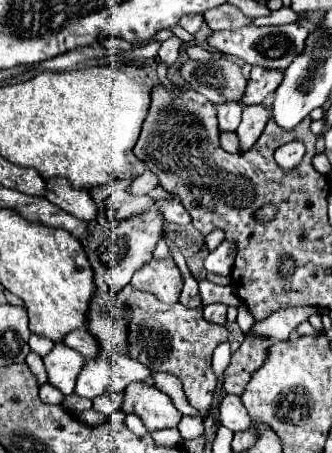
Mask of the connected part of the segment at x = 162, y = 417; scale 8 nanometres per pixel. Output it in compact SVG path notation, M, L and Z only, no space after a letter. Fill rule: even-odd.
M145 383L127 385L121 411L125 415L129 415L129 413L139 415L151 433L159 431L159 429L167 429L167 427L177 427L177 423L183 417L175 409L169 395L165 395L157 387L149 387Z

